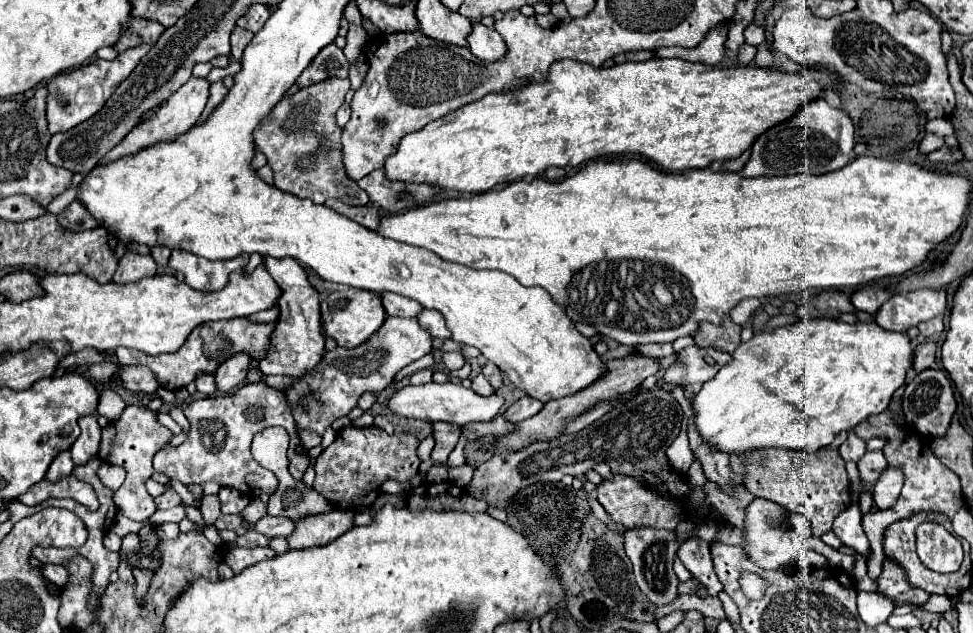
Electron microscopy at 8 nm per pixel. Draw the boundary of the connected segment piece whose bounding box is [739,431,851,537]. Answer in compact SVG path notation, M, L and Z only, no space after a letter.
M841 431L831 445L821 447L815 453L805 451L787 451L787 449L753 449L741 453L741 461L745 467L743 483L749 493L755 497L769 499L779 503L787 511L801 513L809 519L813 535L821 537L831 529L833 519L851 505L851 483L845 471L845 461L839 455L839 445L847 439L847 433Z

